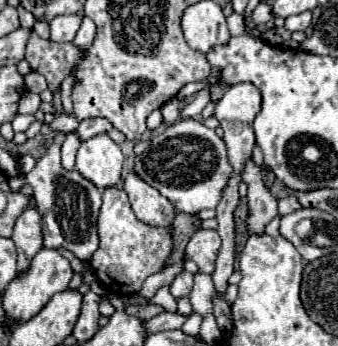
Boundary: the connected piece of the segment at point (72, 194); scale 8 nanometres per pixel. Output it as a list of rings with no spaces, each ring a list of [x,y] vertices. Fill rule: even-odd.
[[[59,131],[53,143],[45,149],[45,153],[35,163],[33,171],[23,175],[27,185],[35,193],[37,211],[41,213],[41,231],[45,247],[65,247],[73,251],[77,257],[91,257],[97,251],[97,215],[101,209],[101,191],[81,177],[77,171],[65,171],[61,167],[61,145],[67,133]]]

